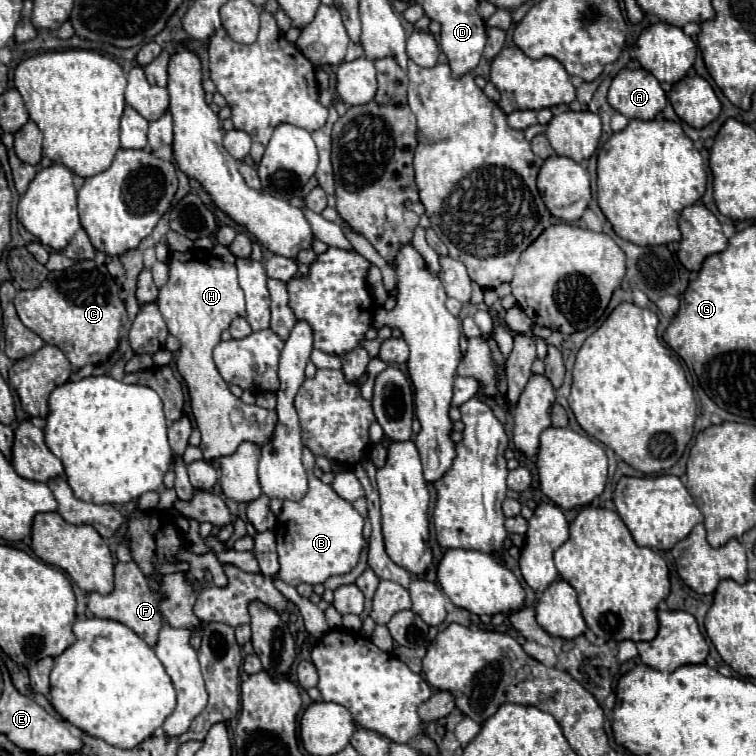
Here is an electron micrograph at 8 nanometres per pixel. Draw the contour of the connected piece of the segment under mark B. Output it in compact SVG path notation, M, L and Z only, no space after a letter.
M303 447L303 465L309 473L309 491L301 501L283 501L283 509L277 517L275 537L279 553L279 579L287 585L297 587L299 583L325 583L331 575L349 573L365 545L363 541L363 517L353 509L353 505L341 499L331 485L321 483L313 475L315 459L313 453Z

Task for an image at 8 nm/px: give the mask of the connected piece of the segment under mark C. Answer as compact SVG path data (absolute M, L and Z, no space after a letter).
M79 261L67 271L49 273L43 285L31 291L19 291L13 303L23 325L45 343L59 347L75 369L87 363L106 362L119 343L125 305L119 299L115 279L105 265L97 265L95 261Z

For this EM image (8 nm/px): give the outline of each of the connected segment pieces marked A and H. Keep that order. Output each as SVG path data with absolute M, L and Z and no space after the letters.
M621 69L609 87L607 99L609 99L609 105L621 115L625 115L627 119L643 119L643 121L653 119L659 111L665 109L665 103L667 103L665 91L661 89L659 81L645 69Z
M201 249L171 253L169 281L159 289L157 305L169 333L181 343L177 371L189 389L193 417L201 431L199 447L203 451L203 459L213 463L219 457L227 457L235 453L243 441L251 441L259 447L271 441L277 425L277 413L237 399L219 375L211 357L213 347L221 341L221 333L231 325L231 321L235 317L245 317L245 299L237 283L235 265L225 263L213 253Z

